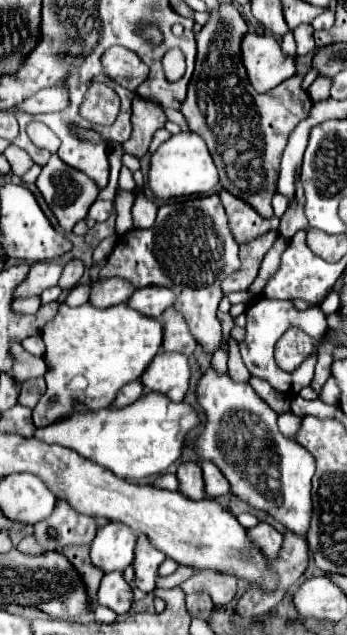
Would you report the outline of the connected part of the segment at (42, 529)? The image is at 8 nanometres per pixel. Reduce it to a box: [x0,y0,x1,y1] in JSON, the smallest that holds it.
[34,501,96,553]

